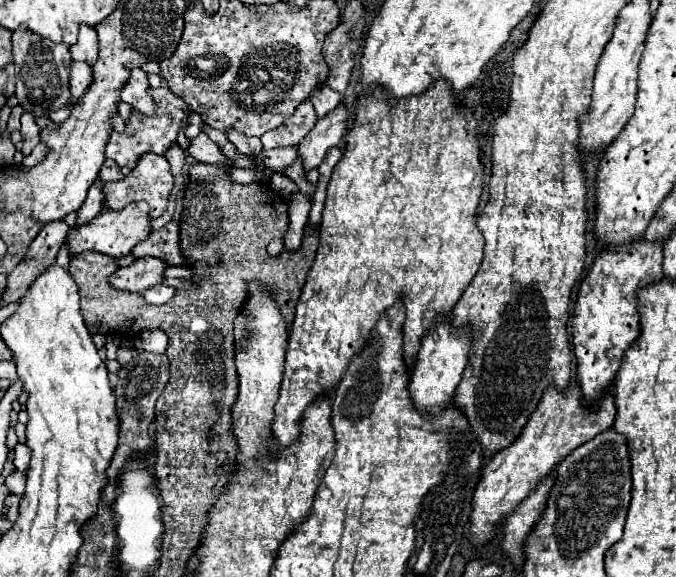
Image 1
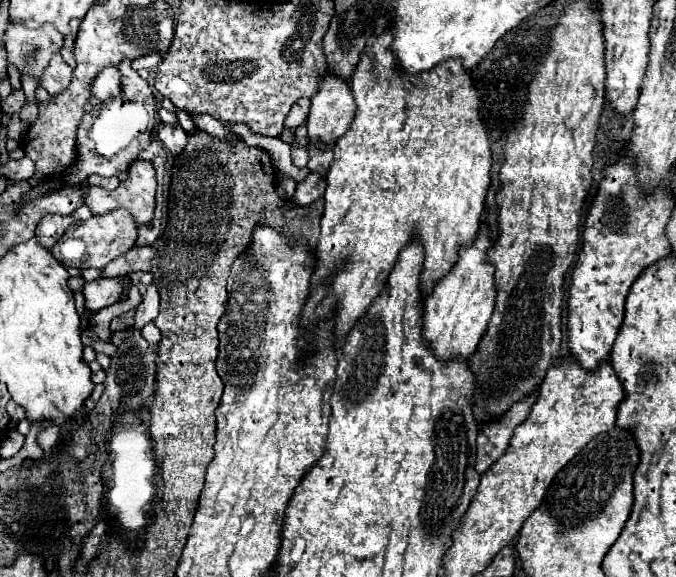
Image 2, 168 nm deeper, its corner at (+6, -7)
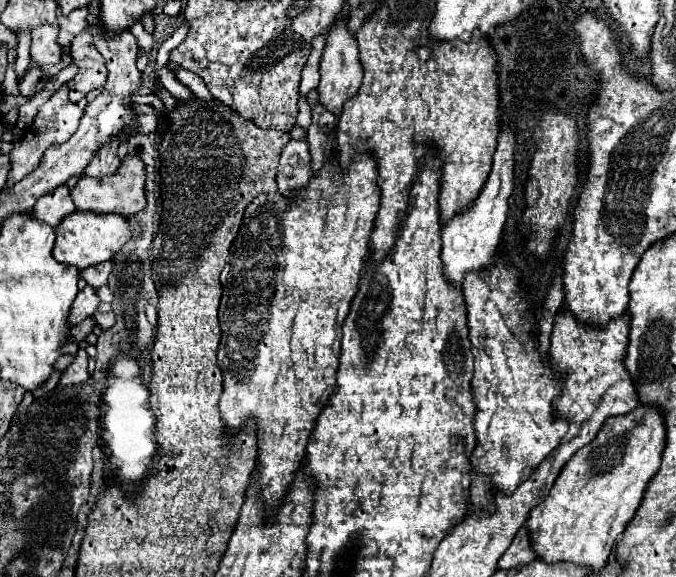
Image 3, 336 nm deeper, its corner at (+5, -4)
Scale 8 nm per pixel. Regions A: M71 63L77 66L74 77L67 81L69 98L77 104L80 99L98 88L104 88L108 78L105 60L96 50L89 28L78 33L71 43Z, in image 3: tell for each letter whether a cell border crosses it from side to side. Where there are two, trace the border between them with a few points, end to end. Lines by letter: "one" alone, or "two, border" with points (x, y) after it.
A: one

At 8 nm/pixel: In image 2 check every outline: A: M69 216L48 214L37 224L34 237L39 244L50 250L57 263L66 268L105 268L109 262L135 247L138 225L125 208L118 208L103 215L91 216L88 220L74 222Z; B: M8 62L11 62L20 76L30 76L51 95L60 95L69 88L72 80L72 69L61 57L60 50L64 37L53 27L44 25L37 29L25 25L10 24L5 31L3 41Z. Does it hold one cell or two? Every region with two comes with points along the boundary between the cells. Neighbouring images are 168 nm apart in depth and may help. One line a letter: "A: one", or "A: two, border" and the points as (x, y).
A: two, border (74, 222), (62, 236), (50, 250)
B: two, border (59, 53), (57, 52), (48, 62), (40, 77), (40, 84)

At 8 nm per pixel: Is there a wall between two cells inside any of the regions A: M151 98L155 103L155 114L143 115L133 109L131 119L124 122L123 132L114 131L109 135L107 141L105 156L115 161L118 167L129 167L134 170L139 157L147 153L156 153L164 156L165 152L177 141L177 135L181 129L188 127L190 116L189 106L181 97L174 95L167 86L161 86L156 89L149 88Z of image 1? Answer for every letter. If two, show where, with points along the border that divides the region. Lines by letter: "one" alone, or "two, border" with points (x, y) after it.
A: one

